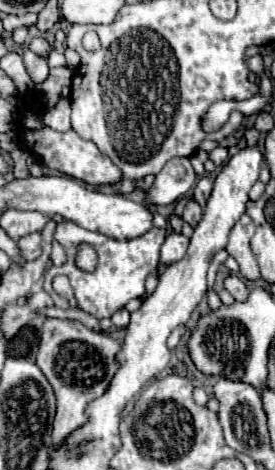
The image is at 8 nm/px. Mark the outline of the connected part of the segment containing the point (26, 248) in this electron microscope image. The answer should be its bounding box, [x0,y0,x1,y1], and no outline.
[17,232,41,260]

